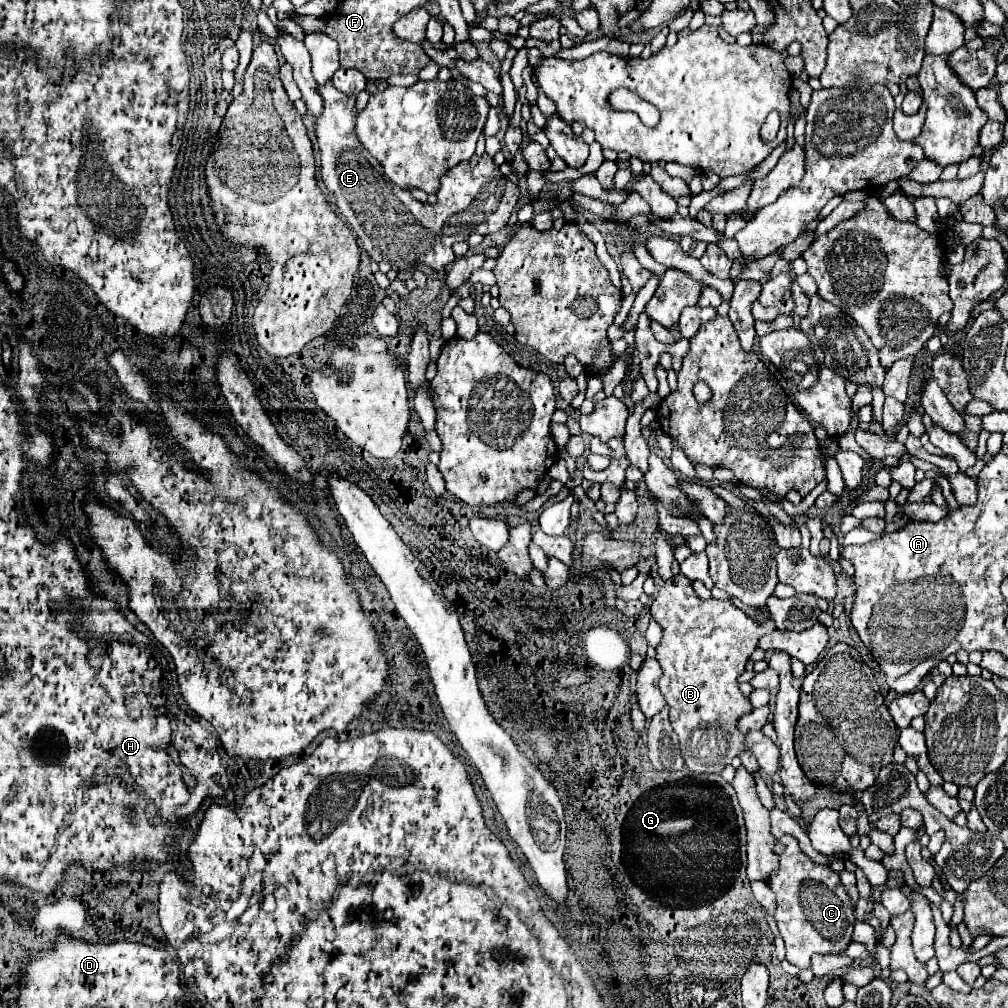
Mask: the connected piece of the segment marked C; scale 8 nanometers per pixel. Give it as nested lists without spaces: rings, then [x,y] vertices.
[[[782,835],[776,843],[776,853],[780,855],[780,869],[768,881],[768,887],[776,893],[774,919],[786,943],[786,959],[800,969],[808,969],[814,953],[838,953],[852,941],[852,927],[856,921],[852,901],[838,873],[804,855],[796,837]]]

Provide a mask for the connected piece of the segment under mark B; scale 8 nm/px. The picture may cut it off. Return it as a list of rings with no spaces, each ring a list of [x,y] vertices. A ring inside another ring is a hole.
[[[680,573],[662,583],[660,593],[652,599],[650,615],[664,627],[662,643],[656,647],[658,649],[656,659],[664,669],[658,685],[670,707],[670,721],[680,737],[680,747],[686,767],[696,773],[720,773],[730,763],[732,757],[739,756],[744,750],[750,750],[764,773],[776,775],[780,767],[778,759],[780,755],[776,743],[762,731],[750,732],[747,736],[743,736],[736,727],[738,719],[753,710],[750,699],[738,689],[738,675],[740,671],[744,671],[744,665],[750,659],[752,651],[758,647],[758,641],[774,631],[774,621],[770,613],[766,621],[758,623],[744,611],[736,609],[730,601],[718,601],[714,597],[700,599],[692,589],[692,581]]]

